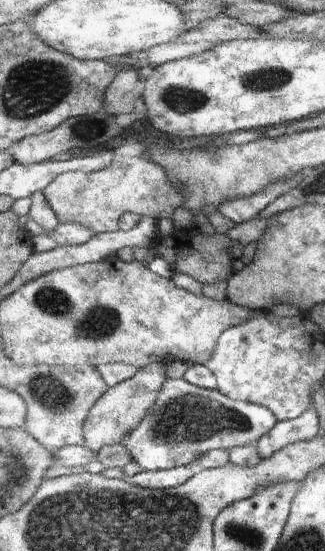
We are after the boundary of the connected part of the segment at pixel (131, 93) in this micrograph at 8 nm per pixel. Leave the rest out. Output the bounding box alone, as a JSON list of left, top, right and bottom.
[103,69,145,115]

